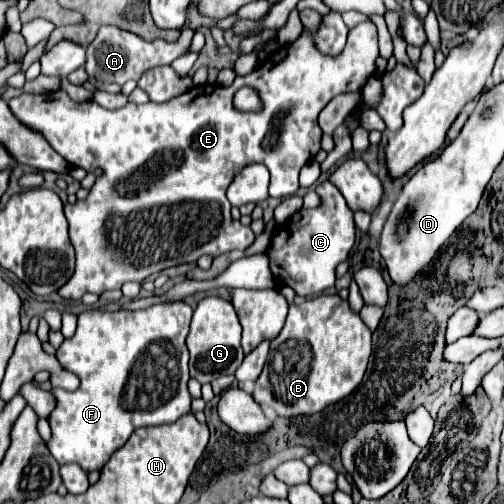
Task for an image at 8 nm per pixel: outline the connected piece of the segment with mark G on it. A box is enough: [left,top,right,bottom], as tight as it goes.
[186,296,244,384]

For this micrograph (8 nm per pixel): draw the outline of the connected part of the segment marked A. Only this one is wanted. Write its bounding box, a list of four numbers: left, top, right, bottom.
[86,26,194,84]

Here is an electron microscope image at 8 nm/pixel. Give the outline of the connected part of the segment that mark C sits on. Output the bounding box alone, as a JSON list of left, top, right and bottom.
[266,180,354,296]

